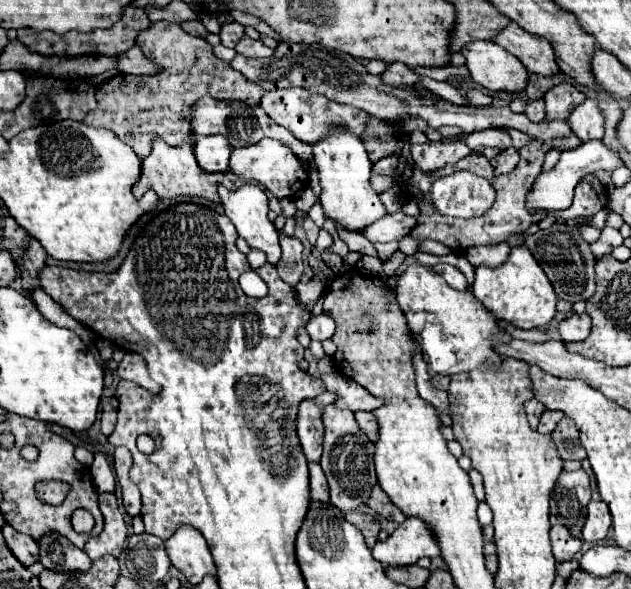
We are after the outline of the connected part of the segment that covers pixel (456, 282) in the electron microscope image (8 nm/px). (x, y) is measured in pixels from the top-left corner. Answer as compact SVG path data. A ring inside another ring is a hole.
M438 264L434 270L448 282L448 286L452 286L456 290L466 290L468 288L468 282L458 268L454 268L450 264Z

